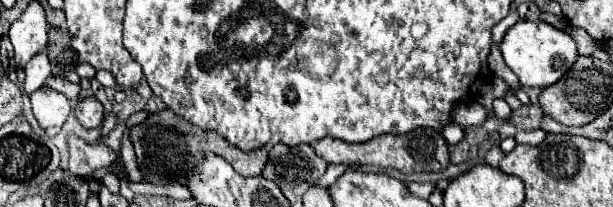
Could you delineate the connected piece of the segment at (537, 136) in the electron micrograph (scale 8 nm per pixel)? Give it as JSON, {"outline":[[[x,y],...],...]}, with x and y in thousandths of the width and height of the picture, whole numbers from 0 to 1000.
{"outline":[[[869,628],[869,638],[843,638],[840,676],[843,696],[879,696],[889,667],[889,628]]]}

